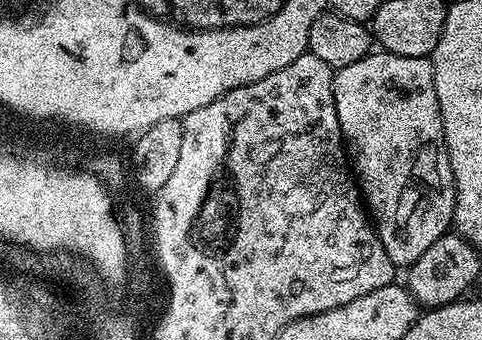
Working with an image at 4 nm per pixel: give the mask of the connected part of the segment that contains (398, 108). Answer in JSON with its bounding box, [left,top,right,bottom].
[333,49,457,269]

